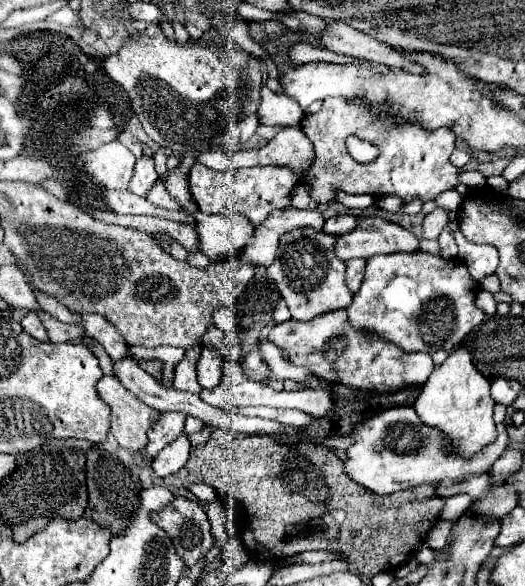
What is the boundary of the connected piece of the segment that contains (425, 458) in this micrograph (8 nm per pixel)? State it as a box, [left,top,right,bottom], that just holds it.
[345,408,507,496]

